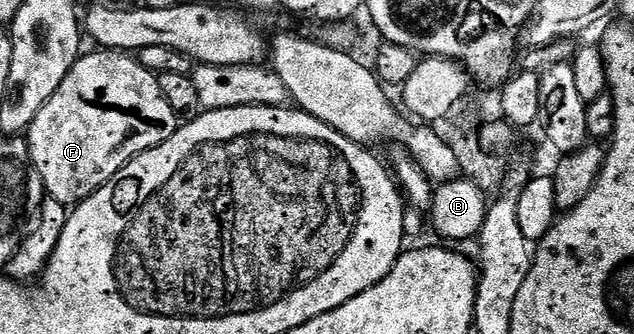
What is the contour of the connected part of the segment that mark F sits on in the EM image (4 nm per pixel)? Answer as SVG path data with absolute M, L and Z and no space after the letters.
M99 49L92 55L79 56L57 91L34 117L26 138L32 164L38 169L47 194L71 209L106 185L131 159L162 145L177 126L178 117L162 93L159 78L146 70L139 58L123 51Z

